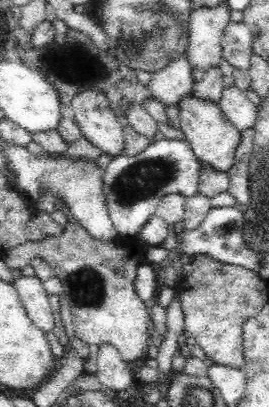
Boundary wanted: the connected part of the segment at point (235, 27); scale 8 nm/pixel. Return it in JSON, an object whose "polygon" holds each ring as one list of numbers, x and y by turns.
{"polygon":[[243,21,231,22,226,26,220,40,222,58,231,66,239,69,250,68,252,49,252,32]]}

